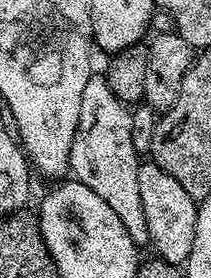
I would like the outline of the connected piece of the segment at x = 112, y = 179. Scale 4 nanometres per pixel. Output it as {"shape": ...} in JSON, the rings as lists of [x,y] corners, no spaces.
{"shape":[[[93,75],[82,91],[82,107],[78,115],[78,127],[74,143],[70,147],[68,168],[71,176],[80,181],[94,195],[98,195],[122,219],[122,227],[130,231],[130,239],[138,247],[149,244],[146,214],[142,211],[142,199],[138,195],[138,167],[142,157],[136,152],[132,139],[132,109],[114,95],[104,75]]]}

